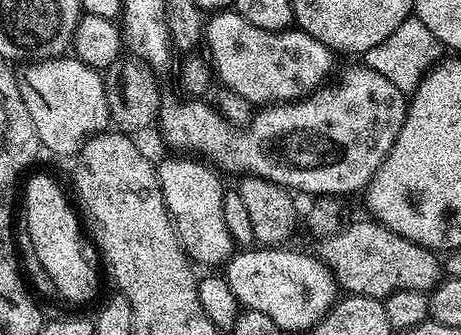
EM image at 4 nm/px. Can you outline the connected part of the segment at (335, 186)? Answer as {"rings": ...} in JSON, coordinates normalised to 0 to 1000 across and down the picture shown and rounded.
{"rings":[[[781,197],[781,203],[753,203],[735,227],[729,251],[718,251],[711,263],[692,257],[683,263],[672,284],[655,293],[636,296],[629,304],[597,304],[586,316],[570,316],[560,325],[562,334],[542,349],[540,364],[521,376],[516,367],[503,364],[484,343],[482,334],[464,319],[451,316],[443,334],[362,334],[351,337],[349,355],[343,361],[341,382],[354,391],[354,418],[373,445],[380,460],[412,460],[416,469],[447,484],[458,501],[473,507],[477,516],[503,513],[510,531],[536,525],[555,525],[560,534],[575,534],[588,546],[601,546],[610,558],[625,567],[649,573],[677,573],[677,588],[696,588],[722,582],[729,588],[751,588],[751,573],[785,576],[803,543],[809,519],[826,496],[826,484],[844,460],[844,448],[852,436],[852,424],[861,424],[861,400],[870,400],[870,376],[883,349],[885,290],[870,269],[861,269],[861,257],[852,257],[852,245],[844,245],[844,233],[833,233],[829,221],[818,221],[818,209]]]}

